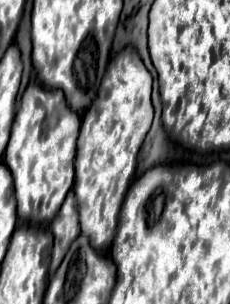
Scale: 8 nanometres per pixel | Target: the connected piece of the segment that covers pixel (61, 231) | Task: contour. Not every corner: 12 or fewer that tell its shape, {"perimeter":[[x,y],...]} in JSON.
{"perimeter":[[74,191],[50,223],[52,269],[80,235]]}

